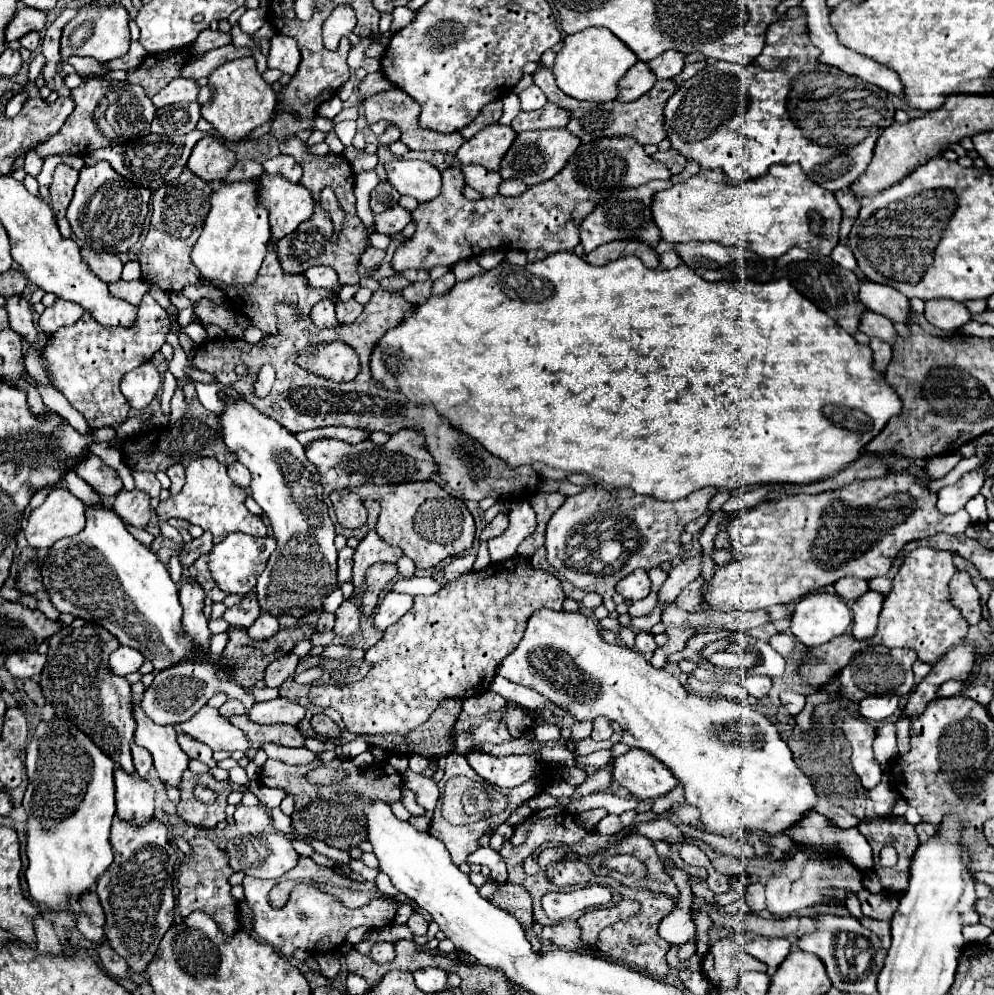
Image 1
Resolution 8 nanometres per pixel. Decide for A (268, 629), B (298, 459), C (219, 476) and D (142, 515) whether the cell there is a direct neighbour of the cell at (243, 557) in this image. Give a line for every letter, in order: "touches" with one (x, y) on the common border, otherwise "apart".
A: apart
B: touches (267, 562)
C: touches (241, 532)
D: apart

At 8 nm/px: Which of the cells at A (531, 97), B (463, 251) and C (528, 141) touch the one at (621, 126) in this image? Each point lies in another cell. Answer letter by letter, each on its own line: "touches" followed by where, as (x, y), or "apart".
A: touches (542, 91)
B: touches (615, 136)
C: touches (573, 134)

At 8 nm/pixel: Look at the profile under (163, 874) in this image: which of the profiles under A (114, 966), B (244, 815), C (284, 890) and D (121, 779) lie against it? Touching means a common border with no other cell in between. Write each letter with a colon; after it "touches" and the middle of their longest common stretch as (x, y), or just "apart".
A: touches (118, 954)
B: apart
C: apart
D: touches (131, 821)

